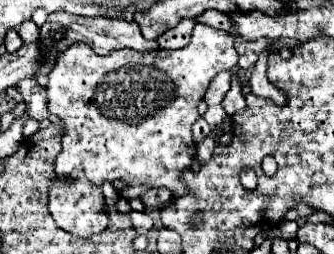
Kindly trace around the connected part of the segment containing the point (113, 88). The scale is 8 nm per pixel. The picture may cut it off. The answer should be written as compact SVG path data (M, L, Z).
M197 23L193 29L191 43L177 51L133 51L119 49L107 57L97 55L85 43L75 43L63 51L49 73L47 97L49 113L57 115L65 123L63 149L55 159L55 183L49 189L49 213L55 223L77 235L91 237L101 233L109 225L105 200L101 197L101 185L105 181L127 179L129 185L147 183L151 187L165 187L175 197L185 193L185 183L181 183L181 171L189 169L195 157L195 143L191 137L193 123L201 117L197 113L197 103L203 99L211 79L237 63L237 51L233 47L233 37L225 31L211 29Z

